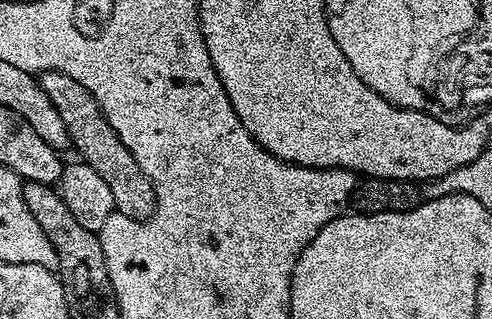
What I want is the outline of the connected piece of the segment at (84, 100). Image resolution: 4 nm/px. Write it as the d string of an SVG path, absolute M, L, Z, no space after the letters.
M51 69L49 73L39 74L38 80L42 91L50 95L50 103L58 115L62 115L62 123L66 123L66 131L71 148L80 152L79 160L83 164L94 167L106 184L110 186L110 195L114 195L115 212L121 217L132 217L136 221L146 221L156 212L156 196L150 179L138 167L134 155L126 151L126 143L118 139L113 122L104 117L100 105L94 95L78 79L70 79L70 75Z

